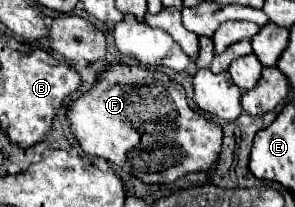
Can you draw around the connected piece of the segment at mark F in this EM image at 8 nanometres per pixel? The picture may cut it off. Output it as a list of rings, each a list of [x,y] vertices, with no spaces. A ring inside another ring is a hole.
[[[109,66],[105,70],[105,78],[101,78],[91,92],[69,106],[67,118],[81,148],[89,156],[105,158],[135,178],[139,176],[145,184],[169,184],[189,172],[207,172],[217,164],[221,154],[221,126],[191,110],[185,100],[185,88],[171,82],[167,74],[143,70],[139,66]]]

